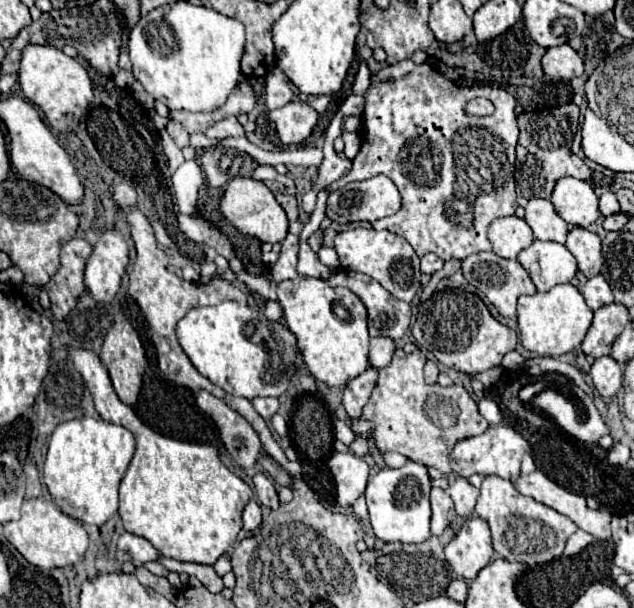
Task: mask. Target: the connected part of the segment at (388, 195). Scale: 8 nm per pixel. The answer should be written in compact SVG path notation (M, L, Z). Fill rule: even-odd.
M382 174L362 180L362 182L350 182L340 190L334 190L328 196L328 208L326 216L330 216L338 224L348 224L348 222L374 222L384 216L392 216L400 210L402 198L394 182Z

